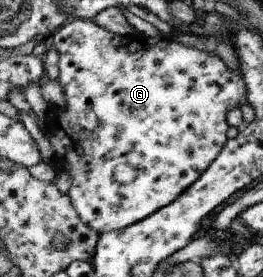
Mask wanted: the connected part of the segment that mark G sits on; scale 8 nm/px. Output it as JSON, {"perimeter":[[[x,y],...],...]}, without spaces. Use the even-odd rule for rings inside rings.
{"perimeter":[[[77,18],[70,19],[63,24],[50,35],[48,42],[54,44],[59,52],[57,81],[63,89],[63,95],[65,95],[65,109],[49,104],[49,115],[46,117],[46,132],[54,151],[54,165],[57,167],[56,169],[69,172],[72,178],[72,184],[68,191],[71,205],[79,214],[81,221],[89,229],[93,229],[97,235],[105,235],[109,231],[121,231],[149,217],[149,215],[153,215],[155,211],[159,211],[162,207],[167,207],[169,203],[173,203],[189,185],[193,185],[201,177],[201,173],[213,163],[213,159],[217,157],[218,153],[221,153],[221,149],[227,141],[227,129],[229,129],[227,113],[231,109],[237,109],[247,104],[247,87],[243,75],[239,74],[240,69],[233,71],[219,56],[173,41],[173,33],[155,37],[147,37],[141,32],[135,32],[134,35],[117,35],[103,29],[95,20]],[[119,161],[129,161],[133,167],[143,167],[145,171],[139,171],[135,183],[121,185],[113,177],[113,169],[119,165]]]}

